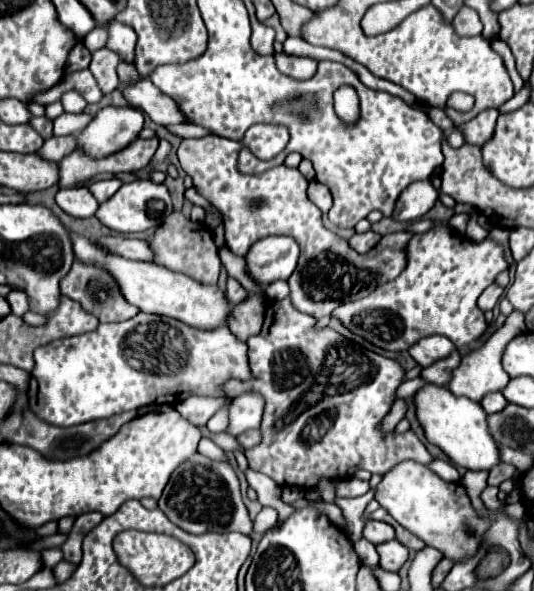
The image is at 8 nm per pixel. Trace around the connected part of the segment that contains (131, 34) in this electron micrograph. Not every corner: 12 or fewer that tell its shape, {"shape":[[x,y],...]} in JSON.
{"shape":[[111,19],[107,47],[133,63],[137,41],[129,25]]}

